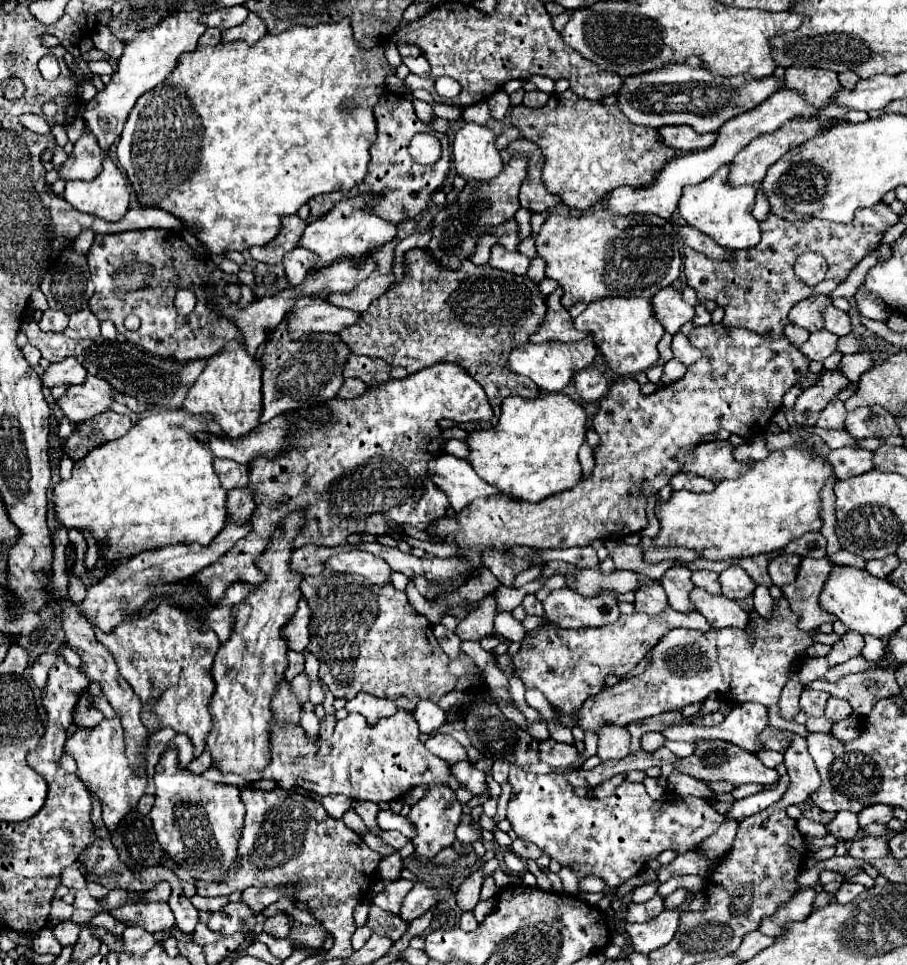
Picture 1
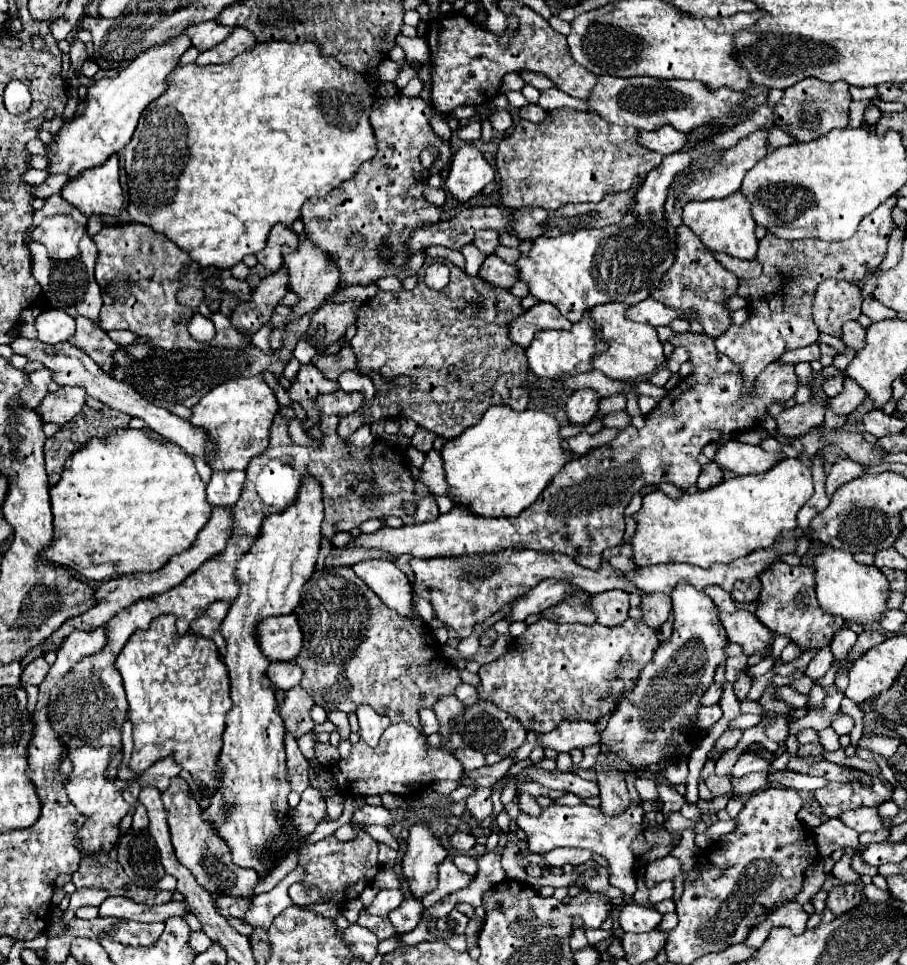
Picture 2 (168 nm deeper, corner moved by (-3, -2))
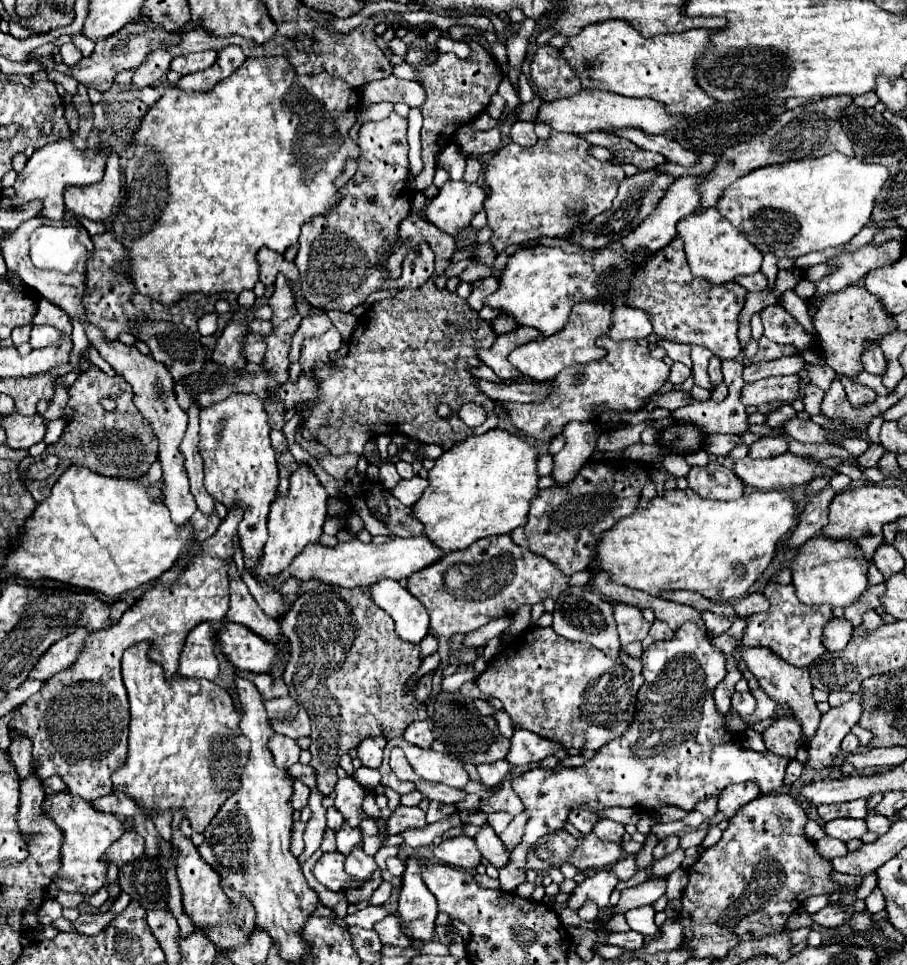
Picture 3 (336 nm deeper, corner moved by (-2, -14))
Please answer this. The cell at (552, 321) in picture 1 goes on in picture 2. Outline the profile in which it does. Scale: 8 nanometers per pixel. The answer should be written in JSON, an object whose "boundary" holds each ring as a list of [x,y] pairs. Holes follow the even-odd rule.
{"boundary":[[[540,302],[510,324],[510,340],[520,344],[522,348],[528,348],[536,332],[568,328],[572,328],[572,322],[568,322],[552,304]]]}

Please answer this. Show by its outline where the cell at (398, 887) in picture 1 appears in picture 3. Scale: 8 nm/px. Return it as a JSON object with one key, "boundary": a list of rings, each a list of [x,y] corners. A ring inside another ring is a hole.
{"boundary":[[[367,906],[363,910],[357,910],[355,914],[347,914],[345,922],[347,926],[361,926],[361,928],[373,928],[373,924],[377,920],[383,920],[389,914],[389,910],[385,906]]]}

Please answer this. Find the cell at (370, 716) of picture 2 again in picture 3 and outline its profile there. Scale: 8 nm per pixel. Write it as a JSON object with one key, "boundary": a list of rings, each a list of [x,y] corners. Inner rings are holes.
{"boundary":[[[383,736],[379,738],[365,738],[359,746],[357,746],[357,754],[359,760],[363,762],[363,766],[367,768],[379,768],[381,760],[383,760],[383,748],[385,748],[387,740]]]}

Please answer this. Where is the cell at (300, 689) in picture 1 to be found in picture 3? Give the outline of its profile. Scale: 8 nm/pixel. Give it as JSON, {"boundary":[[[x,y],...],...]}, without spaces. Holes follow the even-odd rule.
{"boundary":[[[273,734],[269,740],[269,748],[271,754],[275,756],[275,764],[279,764],[279,768],[287,770],[289,766],[293,766],[299,760],[299,752],[301,748],[297,746],[295,740],[281,736],[281,734]]]}

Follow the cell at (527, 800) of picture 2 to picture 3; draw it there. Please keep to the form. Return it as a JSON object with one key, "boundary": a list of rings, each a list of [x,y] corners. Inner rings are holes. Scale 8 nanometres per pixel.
{"boundary":[[[683,624],[675,638],[669,642],[651,644],[641,656],[643,660],[643,678],[645,684],[639,688],[637,694],[637,710],[635,718],[631,722],[631,728],[625,736],[607,742],[603,748],[597,750],[595,758],[587,760],[579,768],[533,768],[531,772],[519,776],[513,780],[513,790],[521,798],[525,812],[529,814],[529,822],[525,826],[525,834],[521,844],[511,852],[511,864],[503,870],[499,870],[499,882],[501,890],[513,892],[519,884],[525,882],[525,856],[531,846],[537,844],[541,836],[547,832],[564,829],[564,823],[568,821],[571,808],[589,810],[589,812],[603,812],[605,808],[623,806],[623,808],[637,808],[643,812],[657,812],[661,806],[677,806],[681,810],[693,810],[697,802],[719,796],[729,784],[735,782],[755,782],[761,790],[761,794],[775,792],[783,786],[785,768],[793,758],[777,756],[769,750],[755,752],[745,748],[743,744],[733,744],[735,734],[729,734],[725,726],[725,716],[717,712],[713,690],[717,682],[723,680],[727,674],[725,670],[725,656],[723,652],[717,652],[711,646],[711,640],[693,624]]]}

